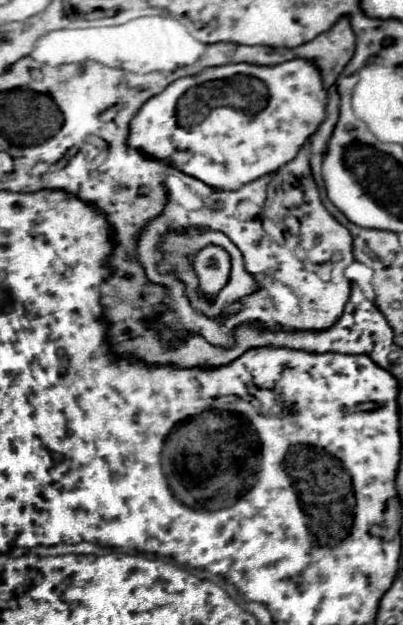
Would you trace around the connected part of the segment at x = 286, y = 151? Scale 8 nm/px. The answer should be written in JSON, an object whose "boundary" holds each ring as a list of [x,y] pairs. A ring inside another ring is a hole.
{"boundary":[[[293,58],[275,66],[257,66],[247,62],[211,66],[195,76],[185,76],[175,80],[161,94],[147,100],[143,108],[137,112],[137,116],[131,120],[129,142],[137,150],[143,150],[143,154],[163,160],[179,168],[181,172],[203,180],[205,184],[217,190],[237,190],[239,186],[253,182],[265,174],[277,172],[281,166],[291,162],[297,156],[299,148],[309,140],[309,136],[323,122],[325,106],[327,106],[327,92],[325,92],[321,72],[309,60]],[[239,72],[255,76],[255,78],[241,80],[241,86],[245,88],[237,88],[235,82],[235,96],[249,98],[249,112],[245,114],[241,110],[223,106],[221,102],[217,102],[221,98],[207,94],[205,88],[207,86],[205,80],[221,80]],[[257,78],[263,80],[267,86],[247,84],[247,82],[259,82]],[[191,86],[195,86],[195,94],[191,94],[191,98],[187,98],[187,106],[183,106],[183,114],[187,114],[187,122],[199,122],[199,118],[203,118],[203,112],[219,104],[219,108],[211,110],[199,124],[193,126],[185,122],[179,124],[179,110],[177,110],[179,98]],[[267,90],[269,90],[269,100],[267,100]]]}

